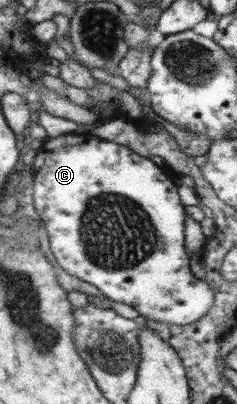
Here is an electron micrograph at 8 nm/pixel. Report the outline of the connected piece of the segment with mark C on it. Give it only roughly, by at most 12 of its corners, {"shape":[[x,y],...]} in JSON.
{"shape":[[62,134],[33,205],[57,265],[140,317],[194,324],[174,177]]}

